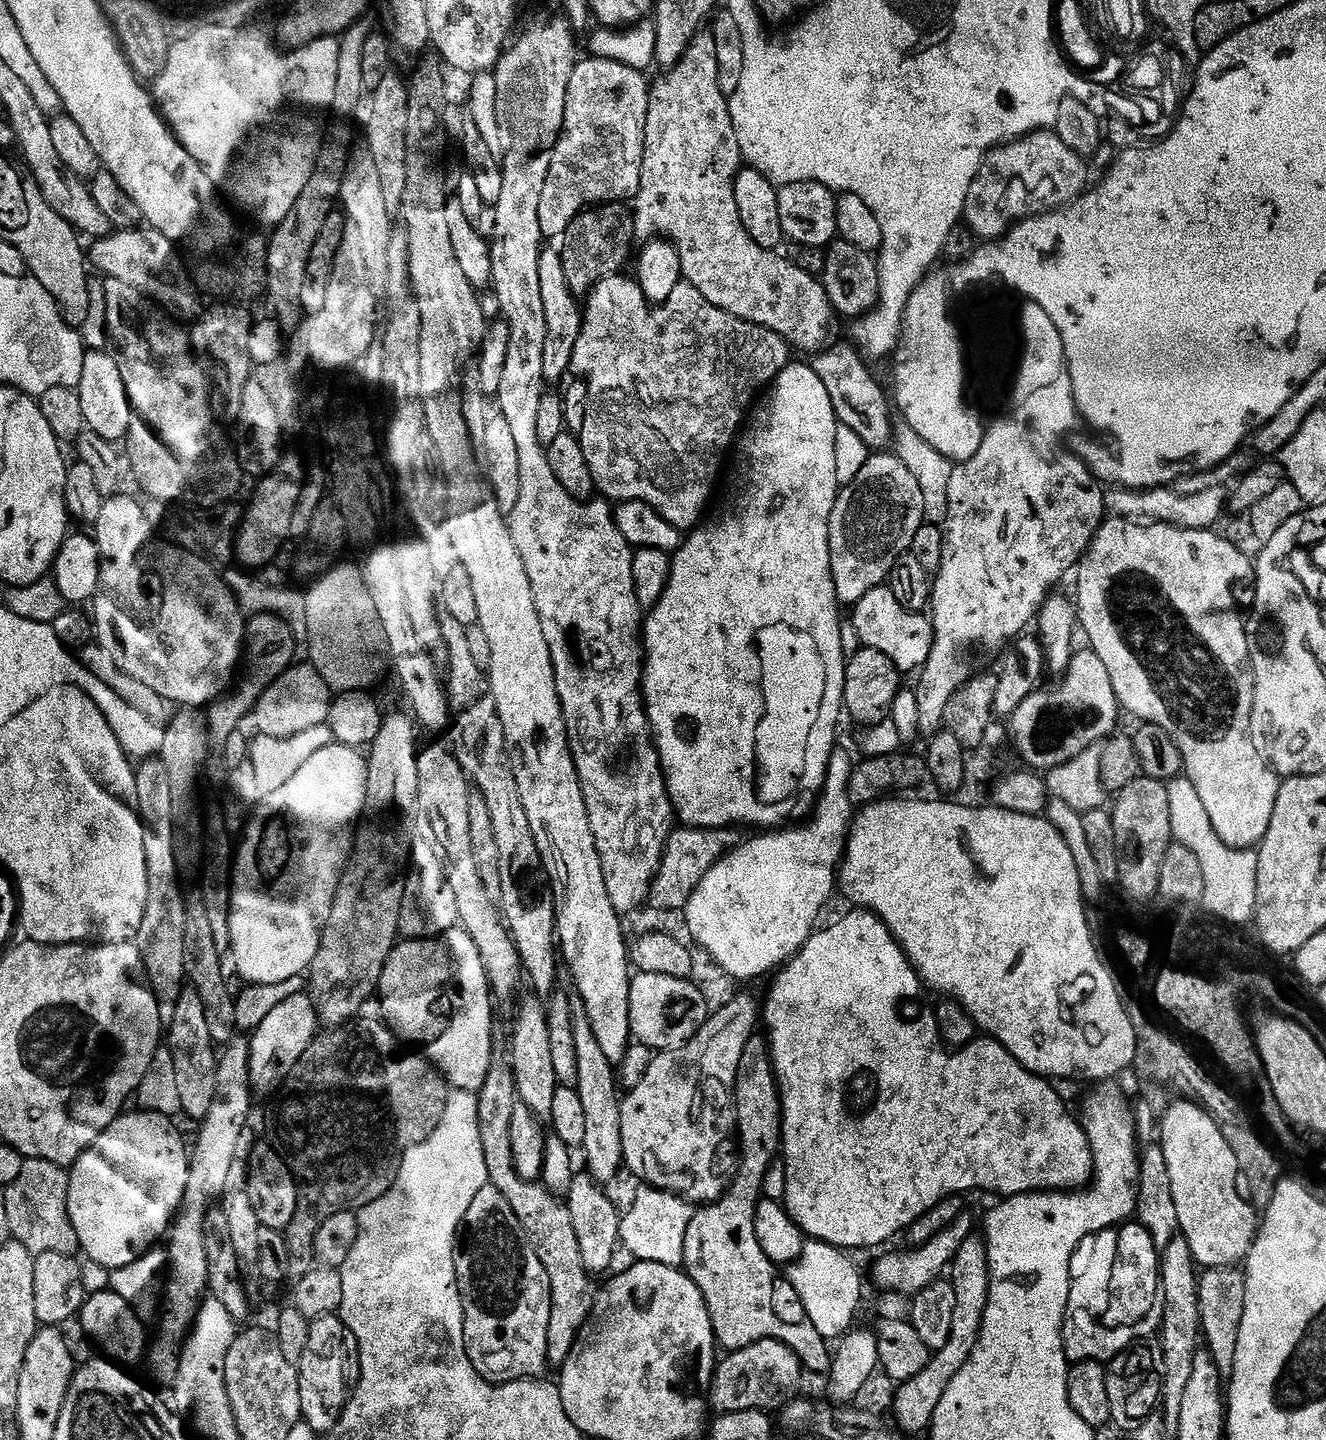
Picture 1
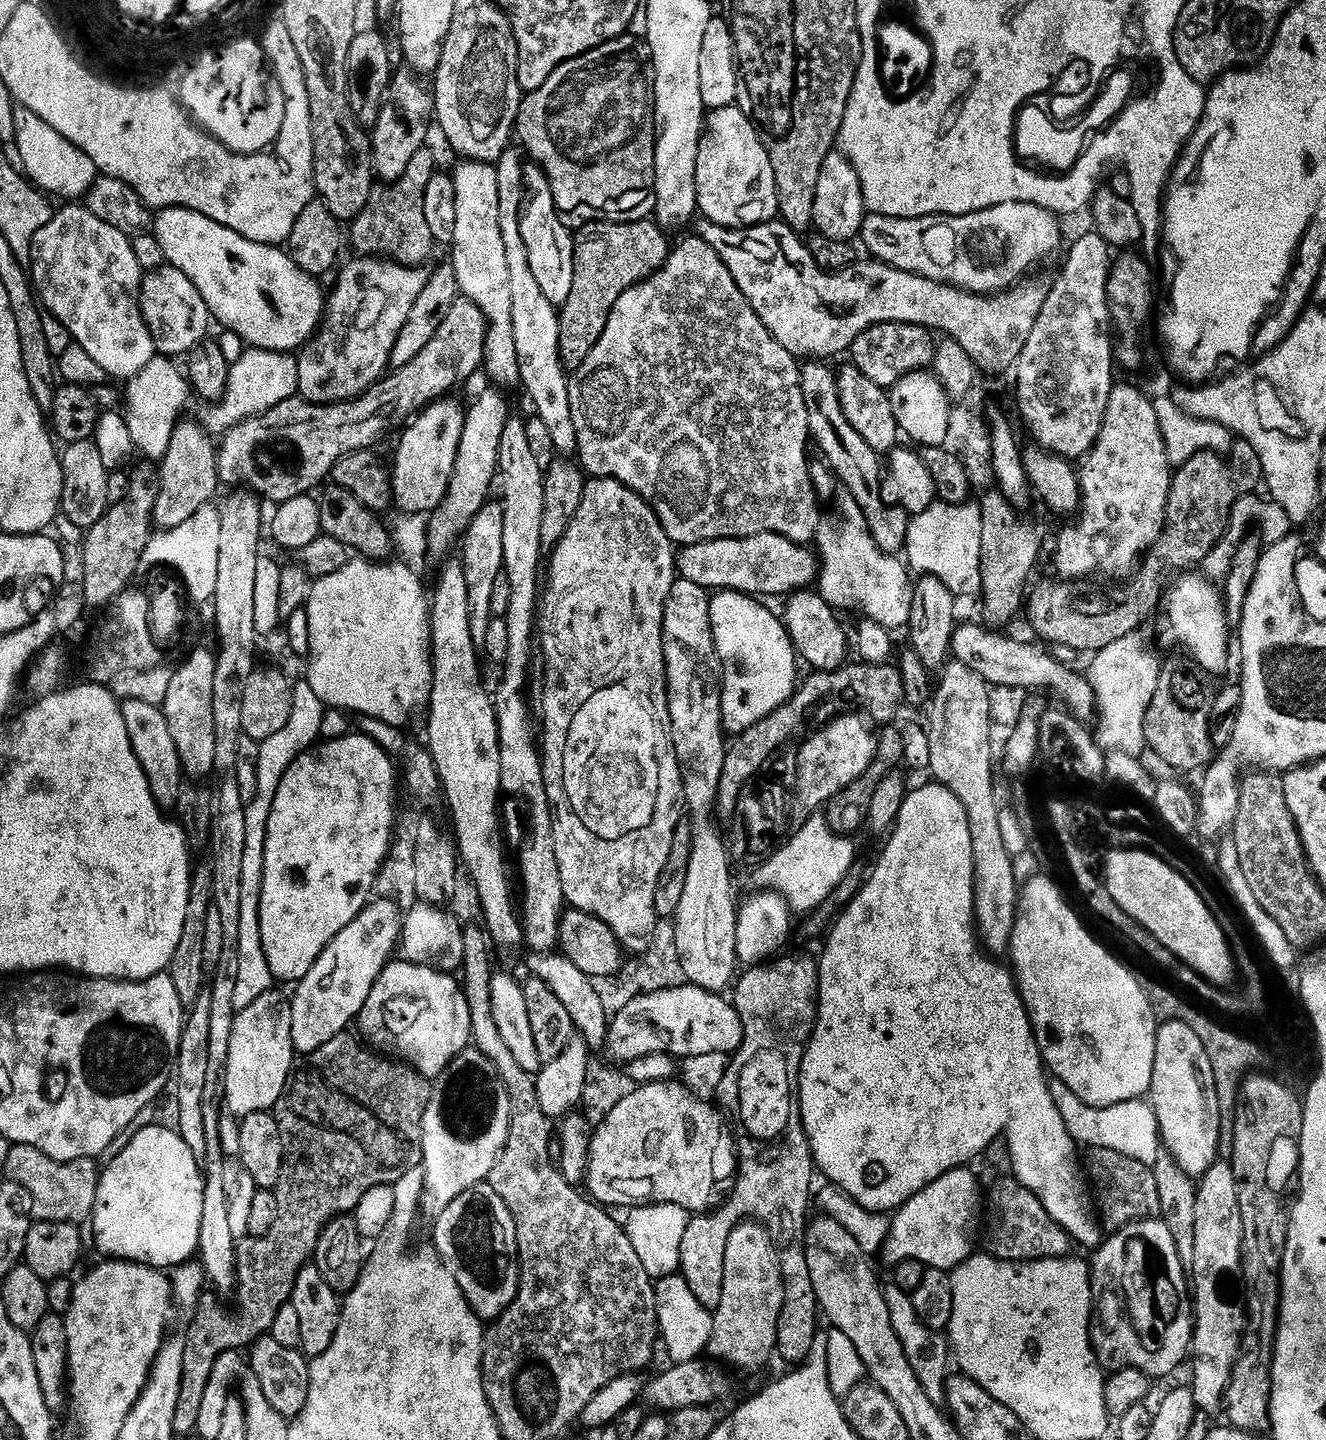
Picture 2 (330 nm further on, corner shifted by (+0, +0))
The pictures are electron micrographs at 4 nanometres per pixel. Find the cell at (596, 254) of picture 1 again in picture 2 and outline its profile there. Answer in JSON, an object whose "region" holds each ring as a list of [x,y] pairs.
{"region":[[[648,218],[631,220],[629,224],[592,222],[585,228],[588,229],[581,236],[575,237],[574,290],[570,290],[570,298],[558,312],[558,346],[560,360],[565,366],[579,366],[586,362],[618,298],[660,271],[670,251],[669,237],[664,229]]]}

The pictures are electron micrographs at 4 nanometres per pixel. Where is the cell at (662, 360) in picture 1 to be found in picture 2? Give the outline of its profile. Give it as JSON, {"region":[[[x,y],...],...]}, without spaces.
{"region":[[[689,235],[689,240],[684,240],[680,245],[673,247],[668,254],[668,260],[664,263],[664,267],[660,271],[649,276],[640,284],[634,285],[630,290],[626,290],[626,294],[622,294],[618,298],[618,302],[614,306],[612,313],[608,315],[606,326],[602,330],[602,334],[598,338],[598,342],[590,350],[590,354],[586,358],[586,362],[582,362],[571,373],[568,381],[568,389],[570,390],[570,418],[574,418],[574,434],[576,435],[576,452],[580,460],[578,464],[581,469],[589,477],[599,478],[601,480],[617,480],[619,484],[624,484],[630,491],[639,494],[640,499],[654,513],[655,519],[660,519],[659,527],[667,534],[669,540],[676,546],[687,546],[697,544],[698,542],[706,542],[707,540],[721,540],[722,538],[738,538],[739,536],[753,536],[754,534],[766,534],[767,532],[776,532],[782,538],[792,540],[793,543],[801,546],[808,546],[817,539],[820,524],[820,508],[816,492],[812,488],[812,470],[810,467],[810,459],[808,460],[808,444],[810,448],[810,437],[808,435],[808,415],[806,414],[806,402],[802,394],[802,386],[800,385],[800,369],[797,357],[794,357],[786,351],[777,340],[770,334],[770,330],[766,330],[766,326],[758,318],[758,314],[754,314],[754,310],[750,306],[750,302],[746,302],[746,298],[742,294],[742,290],[738,290],[738,282],[734,282],[734,278],[730,274],[730,270],[726,270],[726,266],[722,262],[722,258],[709,246],[706,241],[700,239],[699,236]]]}

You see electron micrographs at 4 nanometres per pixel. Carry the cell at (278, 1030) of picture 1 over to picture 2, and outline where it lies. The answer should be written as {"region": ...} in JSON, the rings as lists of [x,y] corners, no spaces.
{"region":[[[377,899],[369,903],[322,950],[312,969],[295,985],[296,997],[292,1000],[290,1039],[297,1053],[307,1054],[318,1050],[330,1038],[345,1035],[348,1023],[360,1015],[366,998],[382,970],[393,959],[400,942],[402,911],[394,901]]]}

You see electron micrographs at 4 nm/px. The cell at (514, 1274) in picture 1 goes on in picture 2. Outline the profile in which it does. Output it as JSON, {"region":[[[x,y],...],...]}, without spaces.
{"region":[[[477,1186],[468,1192],[458,1194],[454,1202],[439,1209],[440,1217],[436,1220],[436,1229],[432,1232],[432,1240],[436,1243],[436,1252],[448,1273],[458,1282],[462,1294],[468,1299],[468,1307],[476,1313],[481,1321],[495,1321],[504,1313],[508,1301],[516,1294],[520,1280],[520,1261],[516,1254],[516,1230],[512,1227],[512,1217],[508,1208],[498,1198],[498,1194],[487,1186]]]}

